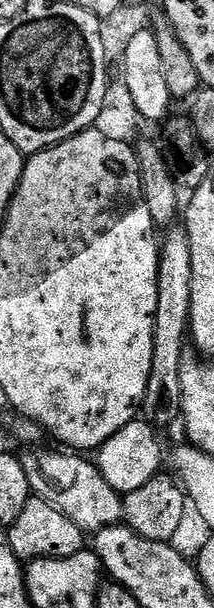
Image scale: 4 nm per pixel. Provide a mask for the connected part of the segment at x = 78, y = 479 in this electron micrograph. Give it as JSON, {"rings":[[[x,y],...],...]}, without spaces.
{"rings":[[[61,451],[65,453],[33,453],[28,458],[24,458],[23,464],[31,478],[31,489],[34,494],[45,504],[63,511],[67,519],[74,521],[77,526],[86,531],[98,531],[110,527],[117,527],[125,521],[125,502],[122,494],[107,483],[107,479],[102,475],[101,470],[97,468],[88,456],[78,455],[73,451]]]}

